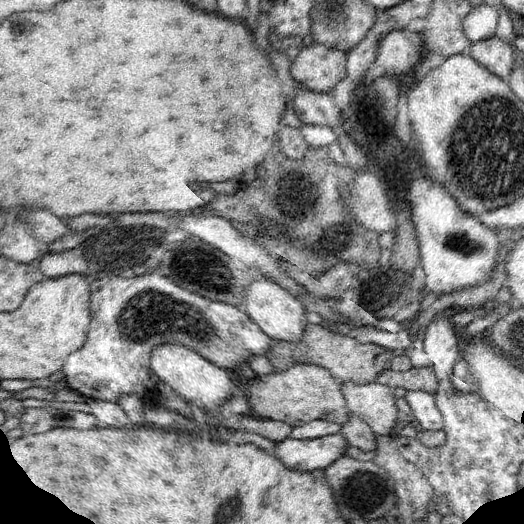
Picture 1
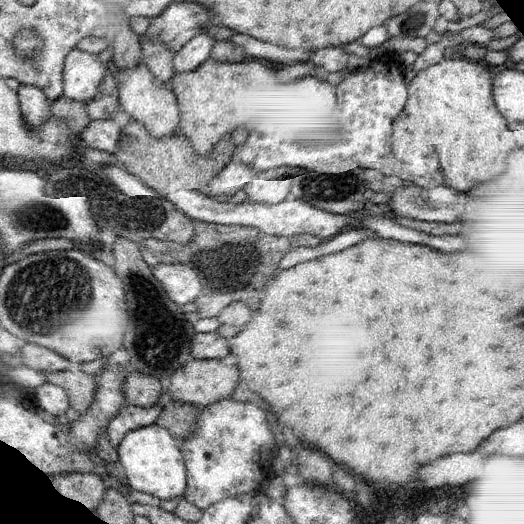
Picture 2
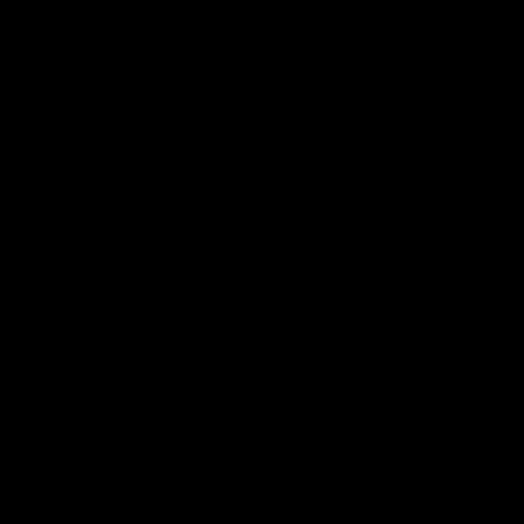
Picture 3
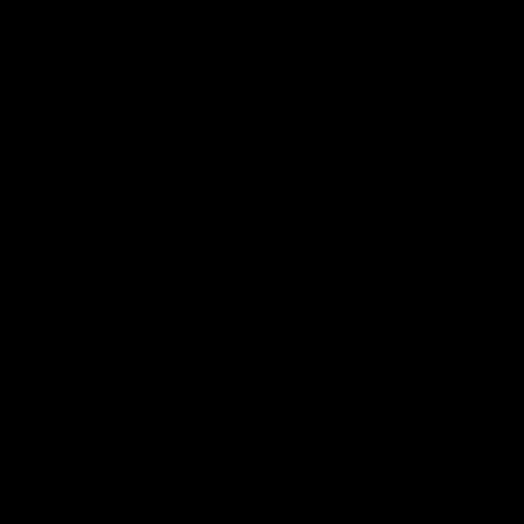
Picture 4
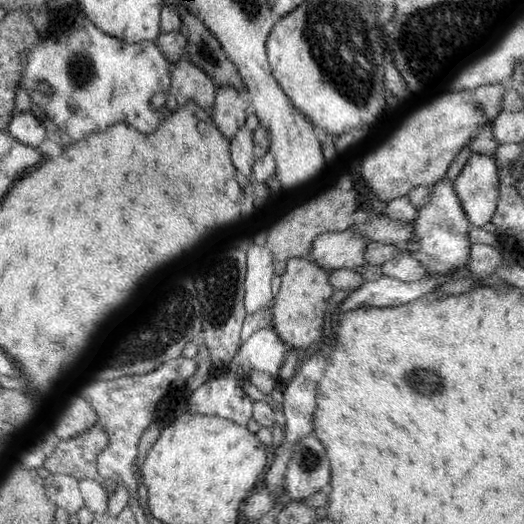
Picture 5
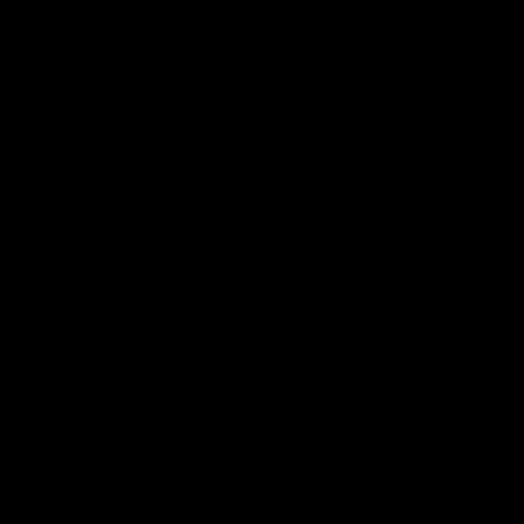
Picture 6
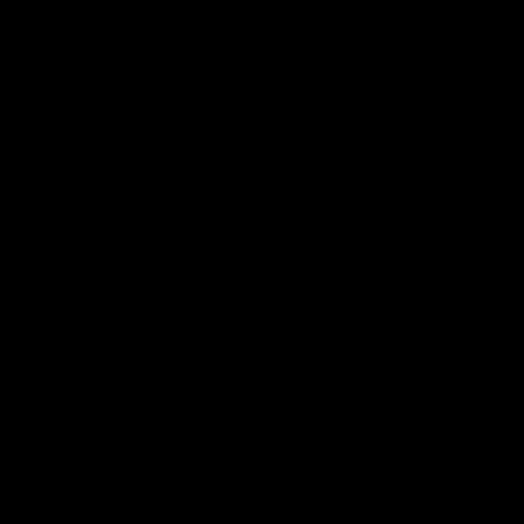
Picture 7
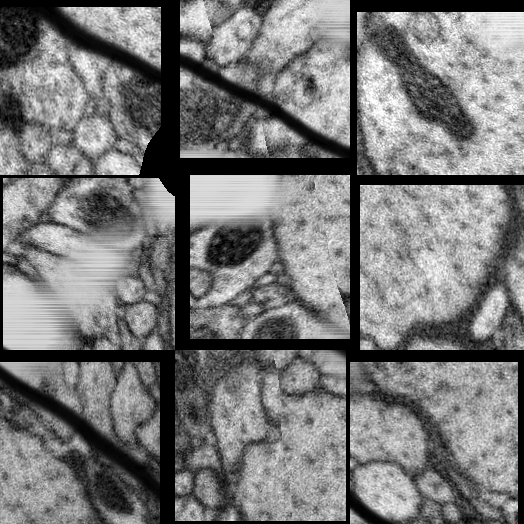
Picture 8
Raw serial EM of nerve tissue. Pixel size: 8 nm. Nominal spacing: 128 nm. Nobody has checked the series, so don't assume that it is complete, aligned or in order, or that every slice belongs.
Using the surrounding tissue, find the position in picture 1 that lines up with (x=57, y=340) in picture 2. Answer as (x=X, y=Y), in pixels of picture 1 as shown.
(x=473, y=90)

